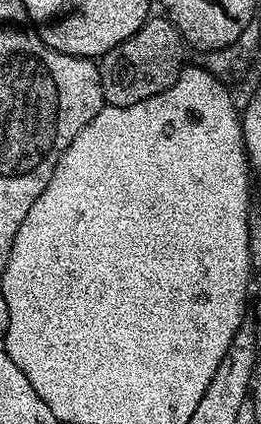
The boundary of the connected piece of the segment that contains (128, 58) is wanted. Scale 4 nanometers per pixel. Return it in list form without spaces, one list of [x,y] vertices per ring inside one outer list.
[[[147,18],[135,35],[128,37],[111,51],[105,51],[97,60],[102,98],[109,106],[127,107],[136,105],[136,101],[156,97],[156,93],[164,93],[164,89],[171,87],[182,72],[184,40],[181,33],[169,19],[154,18]]]

